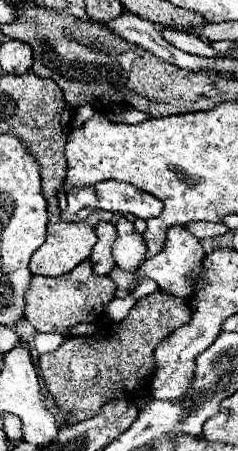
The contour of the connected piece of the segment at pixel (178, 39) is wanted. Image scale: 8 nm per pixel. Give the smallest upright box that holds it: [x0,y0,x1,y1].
[160,28,218,56]

